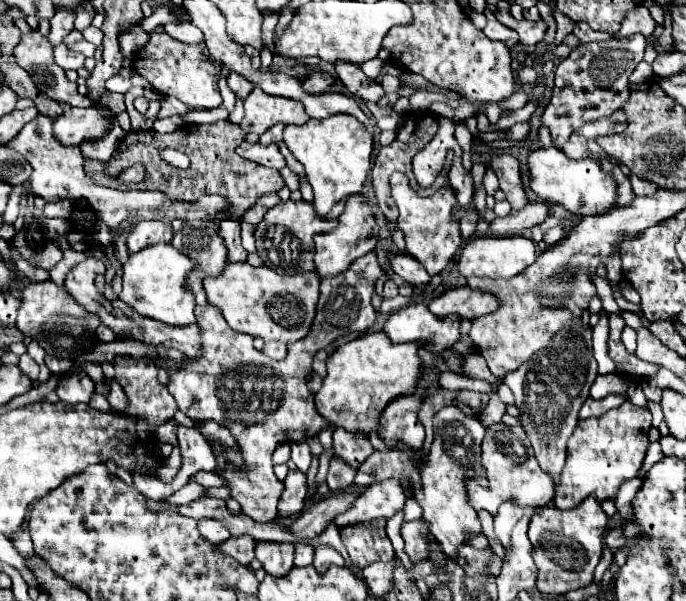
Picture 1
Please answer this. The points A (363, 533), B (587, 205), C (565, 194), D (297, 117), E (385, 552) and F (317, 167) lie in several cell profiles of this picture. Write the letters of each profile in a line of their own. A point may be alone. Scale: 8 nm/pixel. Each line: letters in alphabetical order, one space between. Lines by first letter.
A E
B C
D
F

